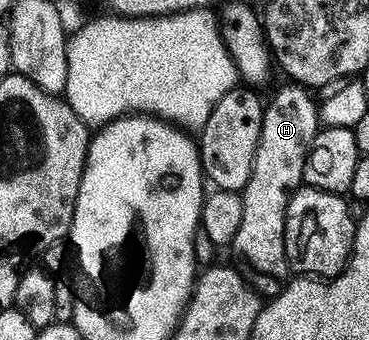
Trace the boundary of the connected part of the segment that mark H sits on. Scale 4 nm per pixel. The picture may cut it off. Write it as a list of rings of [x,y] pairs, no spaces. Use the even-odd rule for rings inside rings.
[[[285,84],[282,90],[265,102],[263,128],[259,132],[259,144],[255,148],[255,164],[251,180],[240,191],[243,200],[243,221],[231,244],[234,250],[251,269],[265,278],[290,277],[289,261],[285,255],[285,217],[287,204],[296,190],[301,189],[301,173],[311,140],[319,129],[319,106],[313,103],[308,89],[296,84]]]

